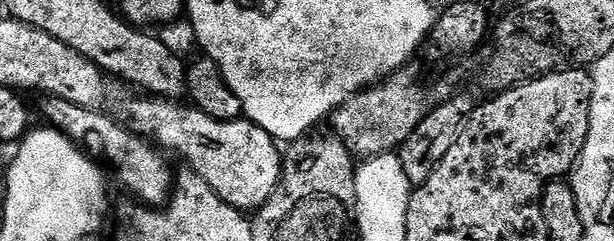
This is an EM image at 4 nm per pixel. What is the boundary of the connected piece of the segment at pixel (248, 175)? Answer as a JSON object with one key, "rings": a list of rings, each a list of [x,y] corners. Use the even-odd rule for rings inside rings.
{"rings":[[[153,96],[138,97],[142,98],[130,98],[122,106],[120,118],[126,129],[147,140],[153,140],[163,151],[175,150],[186,161],[183,163],[189,169],[195,170],[210,185],[212,192],[216,192],[216,196],[223,198],[229,206],[243,212],[257,212],[270,199],[272,192],[276,192],[282,179],[284,154],[279,143],[275,142],[272,136],[268,136],[264,128],[245,120],[225,122],[214,119],[197,108],[181,106],[183,103],[178,100]]]}

